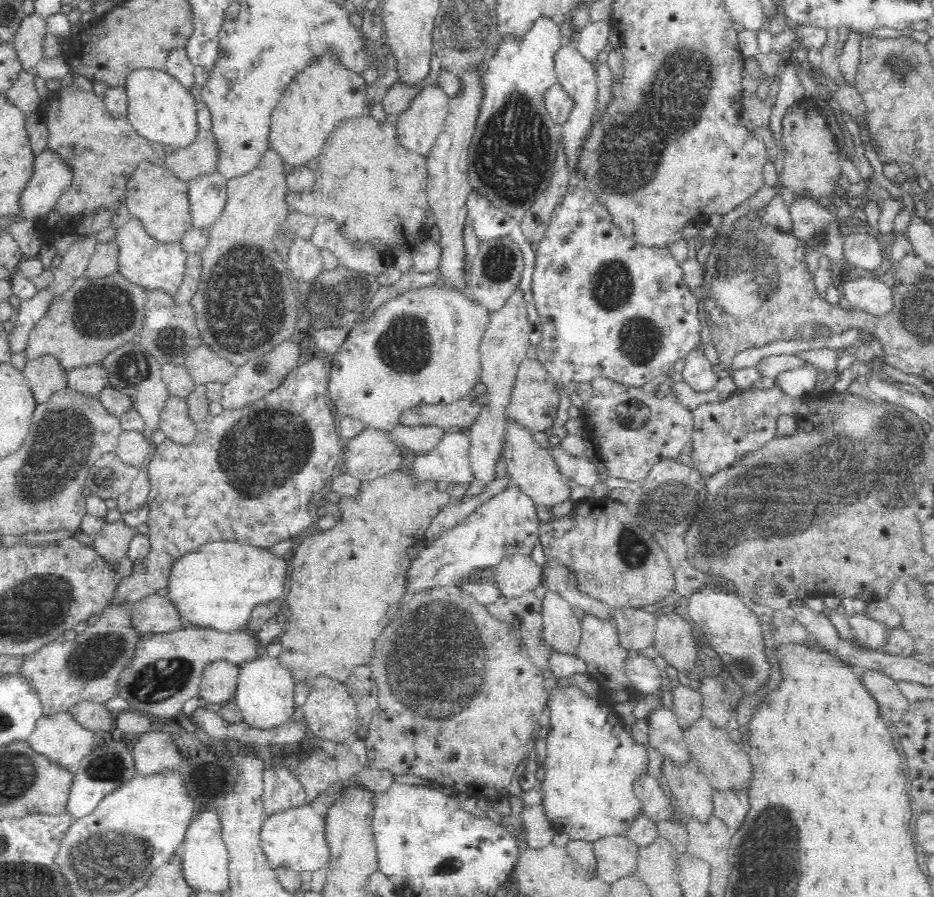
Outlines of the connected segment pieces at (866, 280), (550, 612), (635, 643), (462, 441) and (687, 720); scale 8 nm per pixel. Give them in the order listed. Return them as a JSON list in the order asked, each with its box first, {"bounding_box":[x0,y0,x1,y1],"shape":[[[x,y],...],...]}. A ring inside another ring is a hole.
[{"bounding_box":[841,275,894,315],"shape":[[[861,275],[845,280],[841,293],[857,311],[872,315],[891,313],[894,308],[891,288],[877,275]]]},{"bounding_box":[541,589,581,654],"shape":[[[547,589],[541,601],[542,637],[545,642],[551,645],[553,649],[556,649],[556,651],[576,654],[576,646],[578,644],[581,628],[578,618],[572,611],[573,606],[558,594],[558,592],[550,589]]]},{"bounding_box":[613,605,656,652],"shape":[[[630,605],[613,616],[618,629],[620,646],[629,652],[653,647],[654,638],[656,638],[656,616],[648,620],[650,616],[638,614],[637,610],[640,610],[640,607]],[[648,634],[652,634],[654,638],[646,638]]]},{"bounding_box":[409,429,476,484],"shape":[[[455,429],[448,430],[431,451],[416,455],[416,459],[409,470],[412,470],[414,476],[422,482],[428,480],[435,483],[444,480],[449,484],[472,482],[476,476],[471,467],[470,447],[471,440],[469,430],[461,432]]]},{"bounding_box":[671,679,702,726],"shape":[[[688,679],[681,684],[674,684],[671,696],[671,709],[680,726],[689,726],[694,720],[698,719],[702,697],[694,687],[692,680]]]}]

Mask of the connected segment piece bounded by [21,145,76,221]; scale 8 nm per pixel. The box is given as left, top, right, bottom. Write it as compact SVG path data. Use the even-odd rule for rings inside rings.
M47 145L35 156L34 174L21 196L23 217L38 220L57 207L58 200L72 185L76 168L64 153Z

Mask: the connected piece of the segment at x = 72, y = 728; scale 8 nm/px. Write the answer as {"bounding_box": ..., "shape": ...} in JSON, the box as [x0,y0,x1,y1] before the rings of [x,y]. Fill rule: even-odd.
{"bounding_box":[26,710,97,768],"shape":[[[69,710],[44,713],[26,739],[36,752],[64,767],[76,768],[79,762],[92,752],[92,746],[96,745],[97,735],[96,732],[80,725]]]}

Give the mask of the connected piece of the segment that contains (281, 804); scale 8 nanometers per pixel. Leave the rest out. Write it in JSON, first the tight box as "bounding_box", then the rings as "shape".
{"bounding_box":[261,766,306,816],"shape":[[[270,766],[263,771],[261,802],[265,816],[306,803],[304,787],[295,778],[291,766]]]}

